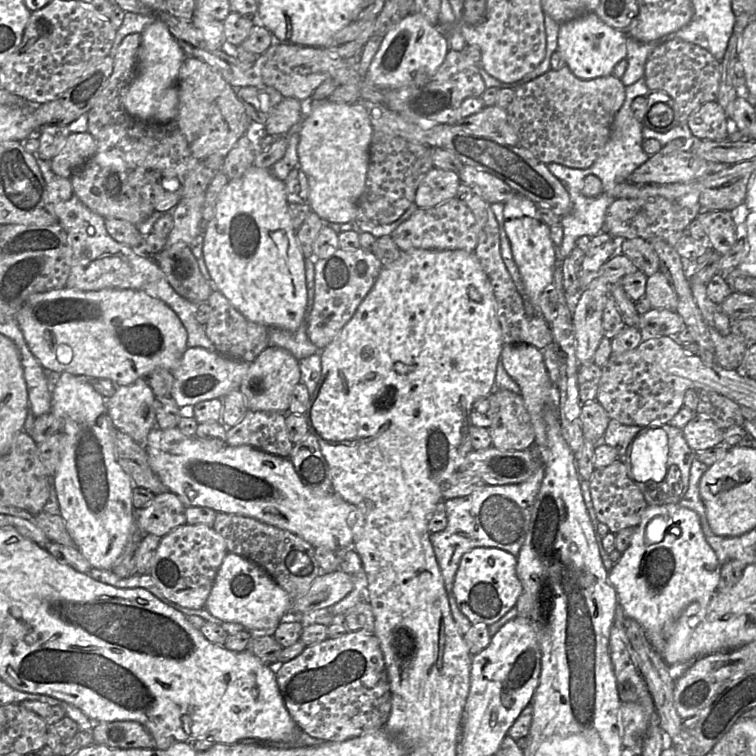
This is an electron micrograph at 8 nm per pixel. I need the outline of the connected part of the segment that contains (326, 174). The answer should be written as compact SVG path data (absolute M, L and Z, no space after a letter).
M324 99L310 100L306 116L301 121L298 144L299 163L304 171L308 186L308 204L324 222L348 223L357 219L359 199L365 189L370 161L370 144L373 127L367 109L359 102L335 103Z

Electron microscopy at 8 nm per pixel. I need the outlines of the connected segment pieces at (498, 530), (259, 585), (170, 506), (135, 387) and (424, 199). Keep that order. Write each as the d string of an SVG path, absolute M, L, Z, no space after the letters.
M541 463L535 473L522 483L485 484L468 496L451 498L444 502L447 526L442 531L430 533L430 542L441 571L451 615L462 635L472 625L459 609L452 592L462 555L476 547L491 547L507 551L517 557L527 535L532 508L543 478L544 466Z
M227 553L220 566L205 608L224 622L237 623L251 633L274 634L290 613L292 600L260 566L233 553Z
M171 492L155 495L141 510L136 510L136 526L142 535L152 534L163 538L179 526L187 523L186 507Z
M146 379L117 386L114 395L107 399L108 414L115 429L145 445L148 434L157 427L155 400Z
M433 167L422 179L414 204L420 209L437 206L455 198L460 184L458 172Z

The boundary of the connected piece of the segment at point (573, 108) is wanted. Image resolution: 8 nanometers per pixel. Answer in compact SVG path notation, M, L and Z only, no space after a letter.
M568 66L549 70L514 89L514 99L505 110L508 122L519 138L519 145L545 164L559 163L572 168L588 168L595 162L610 138L611 126L626 96L620 78L611 74L584 80L576 77Z

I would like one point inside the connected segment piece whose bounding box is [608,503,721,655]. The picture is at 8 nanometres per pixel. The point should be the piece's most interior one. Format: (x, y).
(669, 565)

